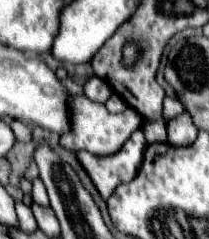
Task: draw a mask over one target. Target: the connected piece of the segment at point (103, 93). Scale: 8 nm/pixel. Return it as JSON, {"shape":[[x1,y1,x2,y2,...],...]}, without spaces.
{"shape":[[92,77,86,85,84,85,84,95,90,99,90,101,96,101,96,103,104,103,114,91,110,89,110,85,106,85,106,81,102,81,100,77]]}

